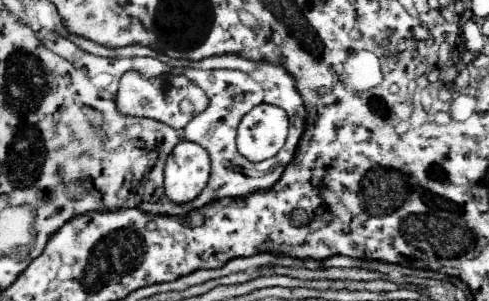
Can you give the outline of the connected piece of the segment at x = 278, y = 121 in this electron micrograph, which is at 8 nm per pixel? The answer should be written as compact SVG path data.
M259 103L239 123L237 148L249 161L273 157L287 139L289 119L281 107Z

